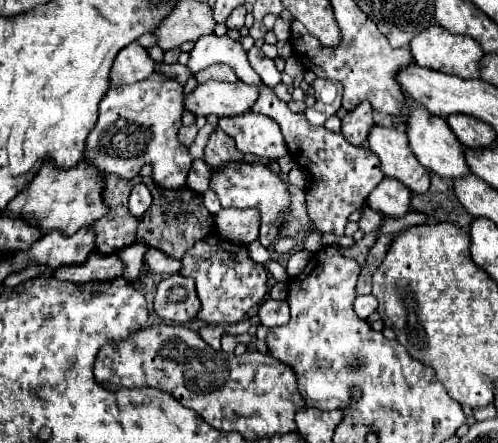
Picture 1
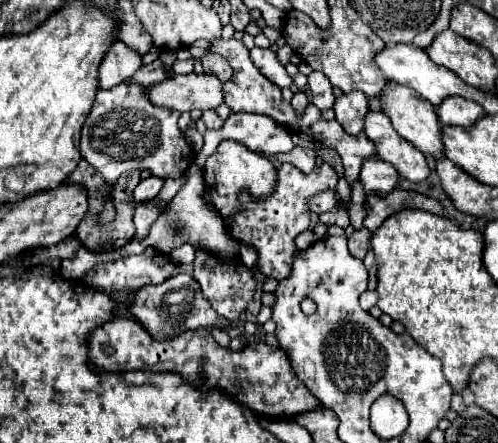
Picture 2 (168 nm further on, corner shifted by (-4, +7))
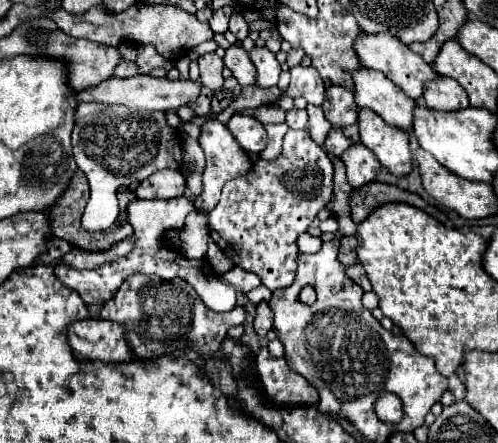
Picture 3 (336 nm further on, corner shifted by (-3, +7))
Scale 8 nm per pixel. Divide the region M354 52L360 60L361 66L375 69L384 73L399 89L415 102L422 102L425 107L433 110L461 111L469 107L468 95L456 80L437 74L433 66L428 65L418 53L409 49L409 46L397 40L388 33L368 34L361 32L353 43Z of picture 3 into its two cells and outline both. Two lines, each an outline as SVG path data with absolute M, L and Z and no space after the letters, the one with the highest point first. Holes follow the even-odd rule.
M361 32L355 39L353 48L361 66L384 73L389 81L397 85L399 89L402 89L415 102L422 101L424 82L437 77L433 66L428 65L424 59L418 56L418 53L412 51L409 46L388 33L368 34Z
M437 74L434 79L424 82L421 101L433 110L461 111L469 107L468 95L456 80Z

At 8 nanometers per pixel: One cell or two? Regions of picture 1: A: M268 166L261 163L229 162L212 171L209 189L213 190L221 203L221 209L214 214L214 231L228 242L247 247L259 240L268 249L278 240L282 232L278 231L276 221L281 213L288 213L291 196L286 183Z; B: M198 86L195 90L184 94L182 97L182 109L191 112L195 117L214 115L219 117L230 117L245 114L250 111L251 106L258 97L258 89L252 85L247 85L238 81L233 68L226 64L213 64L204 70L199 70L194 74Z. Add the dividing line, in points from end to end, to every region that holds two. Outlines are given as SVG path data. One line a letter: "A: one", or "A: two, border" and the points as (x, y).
A: two, border (221, 209), (253, 208), (258, 215), (258, 238)
B: two, border (237, 81), (229, 82), (208, 79), (198, 83)

